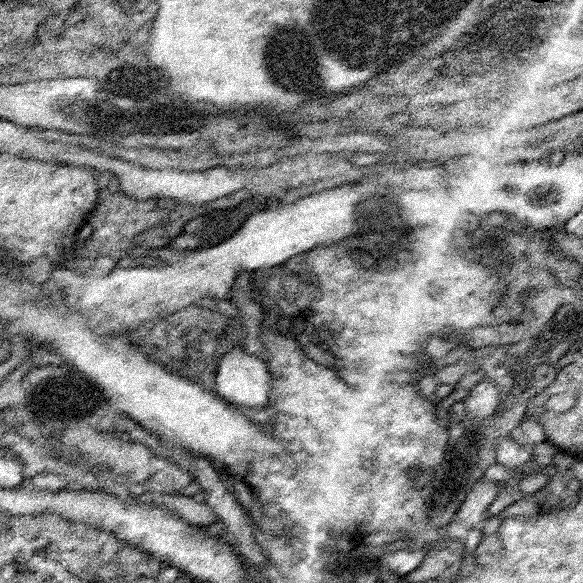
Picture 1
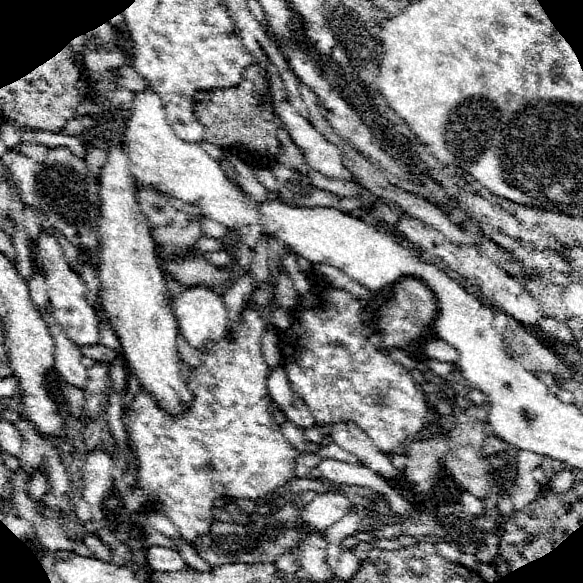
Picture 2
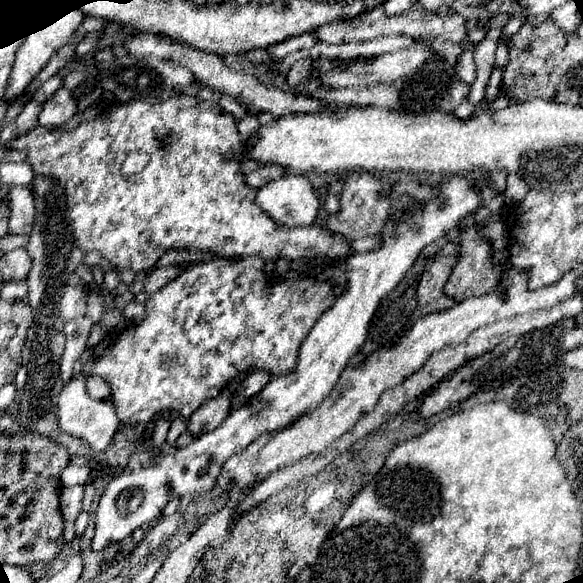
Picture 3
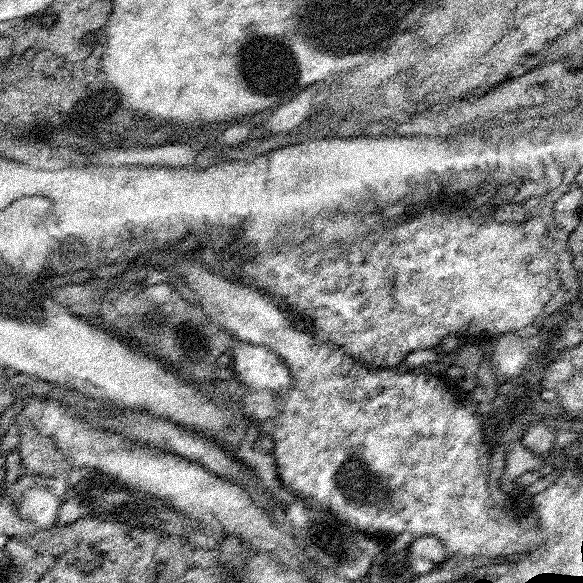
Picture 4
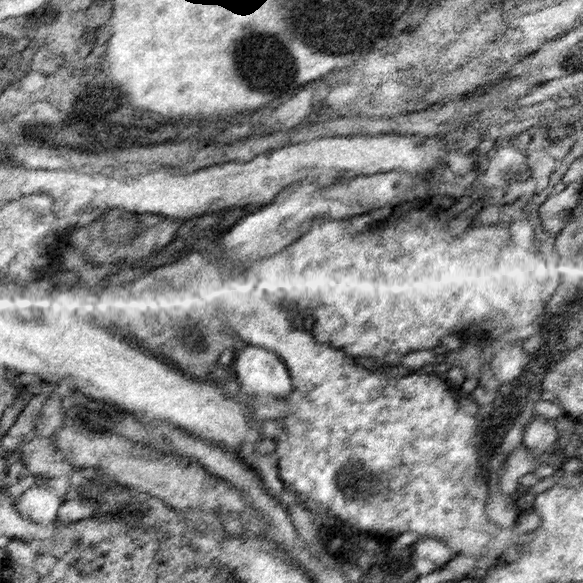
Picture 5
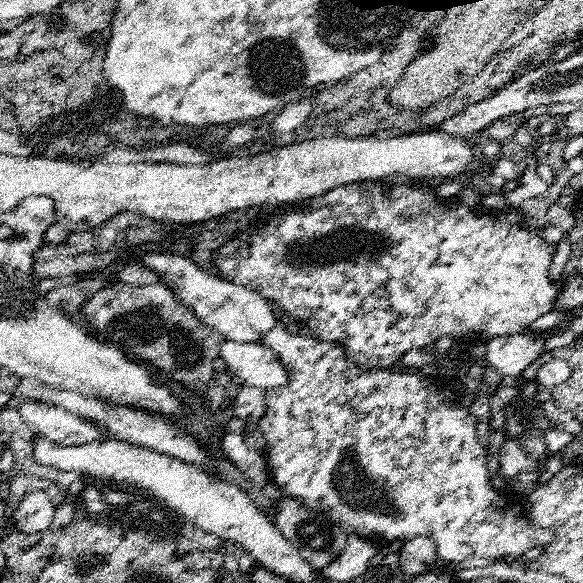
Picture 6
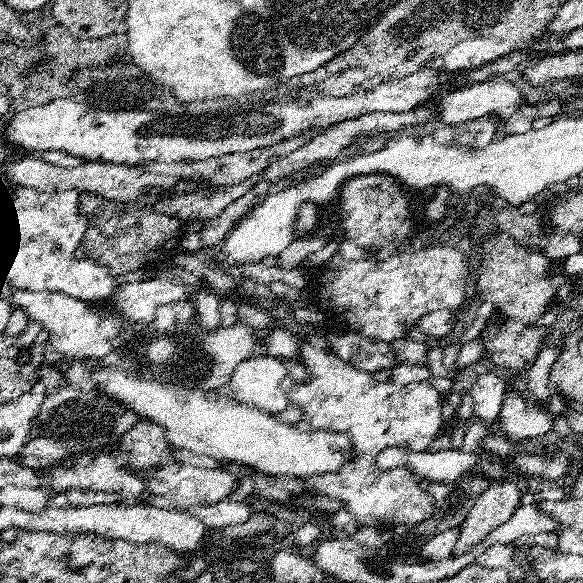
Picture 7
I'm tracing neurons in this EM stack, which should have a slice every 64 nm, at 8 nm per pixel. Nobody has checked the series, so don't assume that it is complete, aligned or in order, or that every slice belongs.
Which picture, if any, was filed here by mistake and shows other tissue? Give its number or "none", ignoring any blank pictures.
none

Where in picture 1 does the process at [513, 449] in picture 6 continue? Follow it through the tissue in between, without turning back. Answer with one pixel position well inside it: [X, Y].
[474, 510]

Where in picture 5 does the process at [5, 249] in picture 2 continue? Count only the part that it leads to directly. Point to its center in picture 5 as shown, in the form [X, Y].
[72, 512]

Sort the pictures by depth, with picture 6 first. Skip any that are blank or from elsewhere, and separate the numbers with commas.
6, 4, 5, 3, 1, 2, 7

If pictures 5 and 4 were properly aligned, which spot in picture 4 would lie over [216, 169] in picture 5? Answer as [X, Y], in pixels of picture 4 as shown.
[217, 170]

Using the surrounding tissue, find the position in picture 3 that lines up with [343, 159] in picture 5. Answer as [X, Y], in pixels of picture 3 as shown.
[294, 436]

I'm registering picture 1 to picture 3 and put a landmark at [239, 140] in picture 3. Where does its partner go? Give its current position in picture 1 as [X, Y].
[251, 455]

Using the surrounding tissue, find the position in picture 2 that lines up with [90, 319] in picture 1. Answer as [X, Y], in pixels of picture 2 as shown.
[143, 159]

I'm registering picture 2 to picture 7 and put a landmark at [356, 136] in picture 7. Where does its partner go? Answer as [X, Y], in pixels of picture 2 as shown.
[456, 256]

